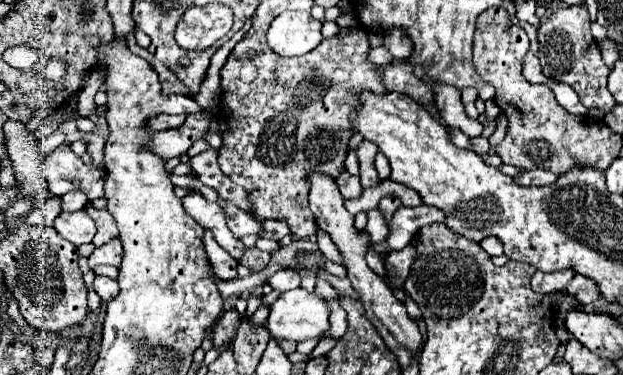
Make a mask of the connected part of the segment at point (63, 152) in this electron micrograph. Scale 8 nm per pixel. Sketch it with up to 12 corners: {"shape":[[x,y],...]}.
{"shape":[[61,144],[43,158],[49,192],[103,196],[105,172]]}

